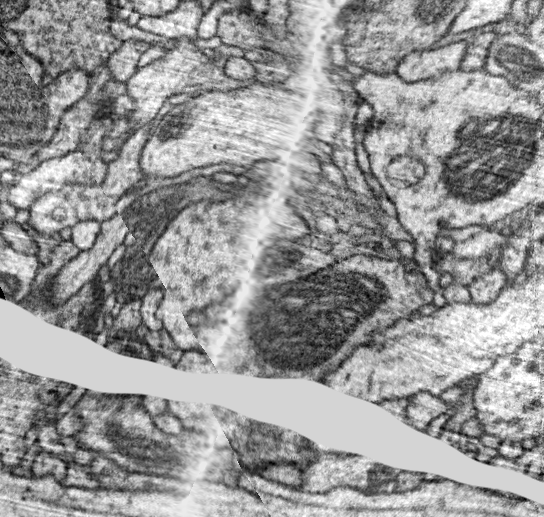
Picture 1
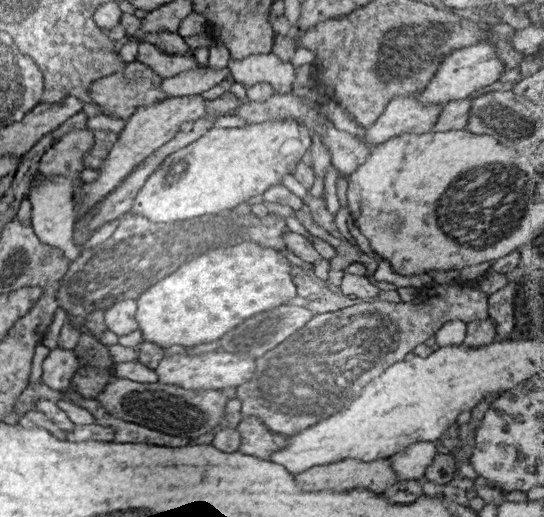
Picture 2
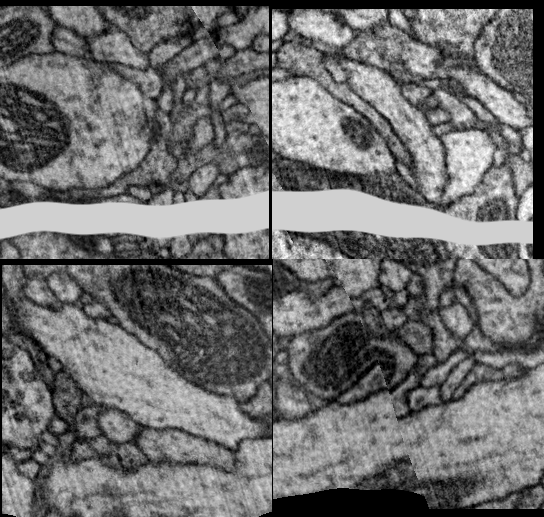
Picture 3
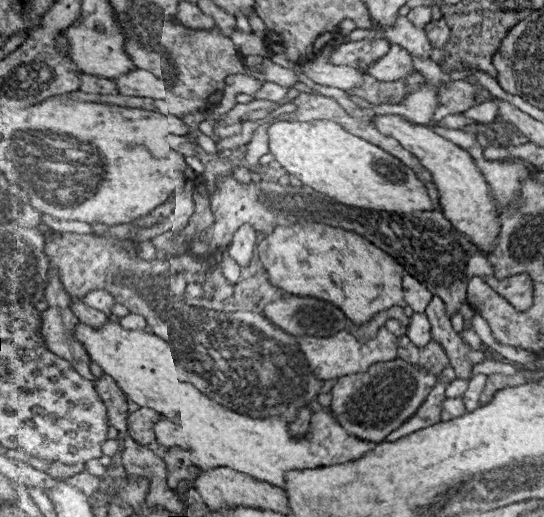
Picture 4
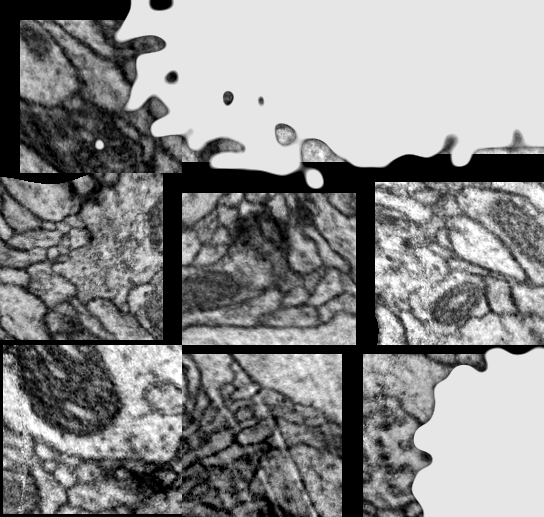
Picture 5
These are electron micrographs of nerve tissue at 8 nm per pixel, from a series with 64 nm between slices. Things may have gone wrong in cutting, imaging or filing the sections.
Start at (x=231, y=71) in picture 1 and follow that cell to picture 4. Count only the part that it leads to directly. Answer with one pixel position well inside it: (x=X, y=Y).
(x=270, y=91)

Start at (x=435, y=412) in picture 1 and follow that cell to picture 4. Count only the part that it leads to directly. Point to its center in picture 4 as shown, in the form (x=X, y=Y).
(x=170, y=435)

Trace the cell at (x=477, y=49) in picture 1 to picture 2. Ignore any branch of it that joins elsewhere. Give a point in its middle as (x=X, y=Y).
(x=453, y=116)

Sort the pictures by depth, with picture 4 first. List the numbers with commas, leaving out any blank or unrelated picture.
4, 3, 2, 5, 1

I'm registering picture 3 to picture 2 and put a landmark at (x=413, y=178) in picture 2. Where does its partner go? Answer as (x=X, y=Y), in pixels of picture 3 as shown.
(x=92, y=97)

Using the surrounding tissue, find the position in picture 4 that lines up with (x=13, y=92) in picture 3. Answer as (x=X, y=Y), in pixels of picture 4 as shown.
(x=42, y=132)

